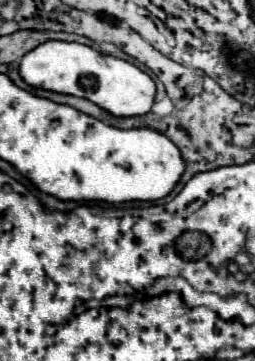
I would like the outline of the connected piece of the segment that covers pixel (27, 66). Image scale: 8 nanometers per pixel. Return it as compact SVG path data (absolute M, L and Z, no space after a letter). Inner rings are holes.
M77 42L39 44L23 56L19 72L29 86L87 98L113 116L143 116L151 112L151 106L155 102L155 82L149 74L127 60L105 56Z

